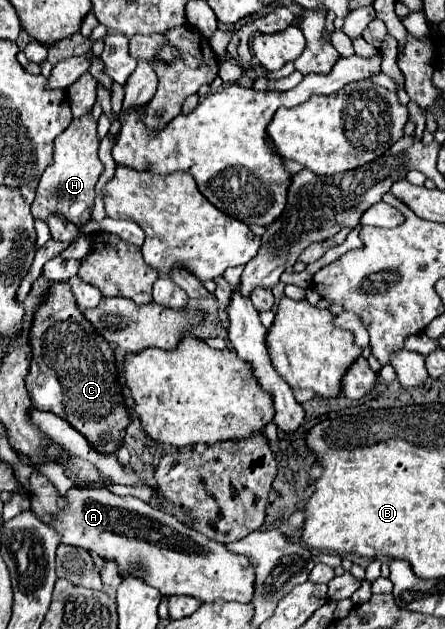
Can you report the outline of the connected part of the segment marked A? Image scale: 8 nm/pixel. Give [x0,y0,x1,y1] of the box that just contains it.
[29,471,255,603]

